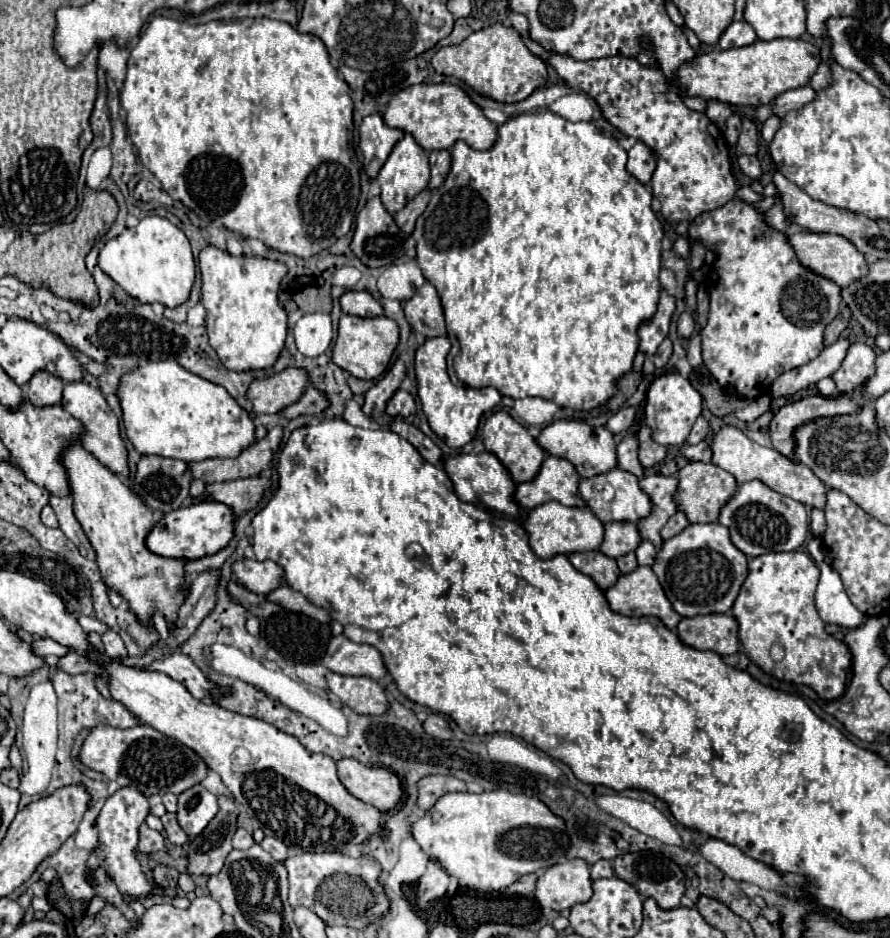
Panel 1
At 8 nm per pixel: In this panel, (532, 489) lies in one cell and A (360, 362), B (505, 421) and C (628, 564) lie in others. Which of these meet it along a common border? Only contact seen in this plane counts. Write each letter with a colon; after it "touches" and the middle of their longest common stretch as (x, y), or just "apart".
A: apart
B: touches (536, 473)
C: apart

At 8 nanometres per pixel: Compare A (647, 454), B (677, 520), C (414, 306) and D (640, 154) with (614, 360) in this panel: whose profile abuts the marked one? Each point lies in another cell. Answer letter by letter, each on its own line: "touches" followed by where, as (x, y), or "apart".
A: apart
B: apart
C: touches (440, 304)
D: touches (632, 174)

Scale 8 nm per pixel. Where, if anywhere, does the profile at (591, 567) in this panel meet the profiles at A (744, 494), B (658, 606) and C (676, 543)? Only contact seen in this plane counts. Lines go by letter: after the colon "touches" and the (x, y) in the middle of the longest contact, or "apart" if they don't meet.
A: apart
B: touches (613, 584)
C: apart

